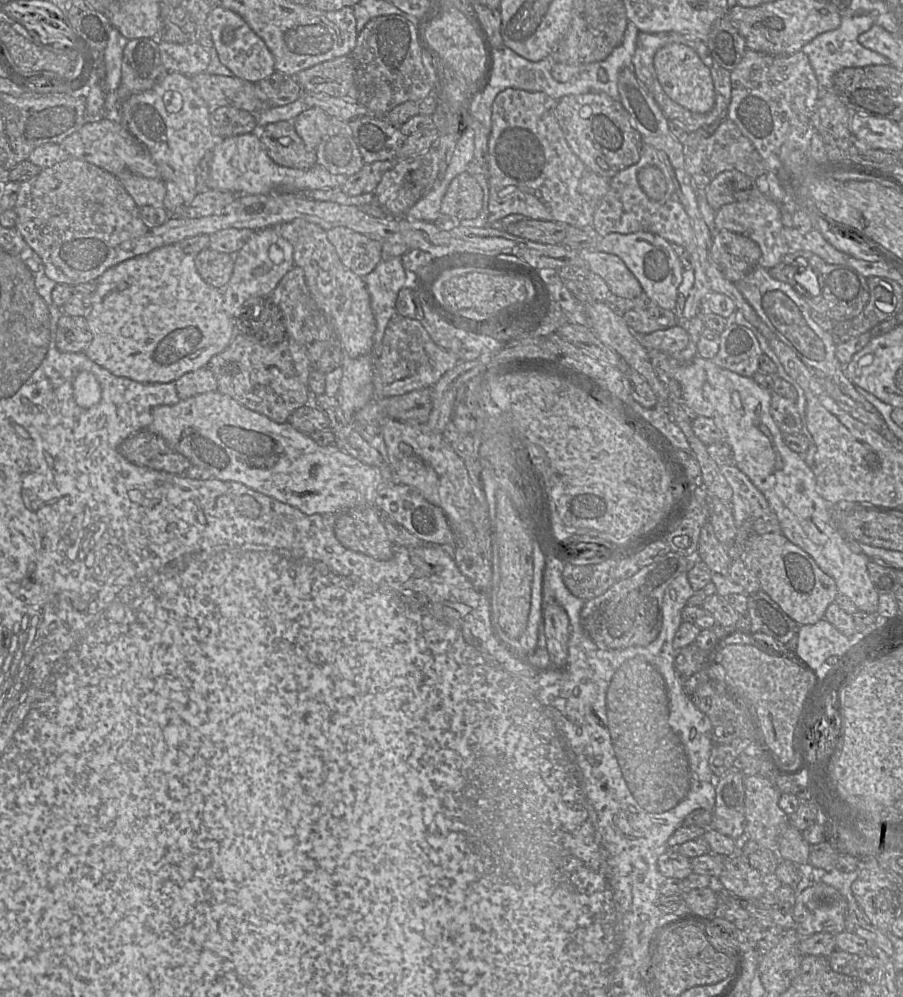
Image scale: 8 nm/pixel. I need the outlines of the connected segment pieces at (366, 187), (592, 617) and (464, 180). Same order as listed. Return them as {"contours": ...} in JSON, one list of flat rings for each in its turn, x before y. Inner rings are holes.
{"contours":[[[395,159,364,164,358,173,347,177,340,189,349,196,373,193,383,175,391,170,395,164]],[[698,549,694,558,670,551,652,564,640,567,632,577,617,580,602,595,585,601,580,612,584,631,599,648,605,650,648,645,657,638,661,630,666,589,677,576,687,572,697,561,701,561]],[[468,171,457,175,449,184,442,199,441,212,461,220,472,220,480,215,484,192,474,176]]]}

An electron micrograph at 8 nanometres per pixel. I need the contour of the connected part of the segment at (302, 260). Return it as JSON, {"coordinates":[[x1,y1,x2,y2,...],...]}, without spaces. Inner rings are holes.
{"coordinates":[[295,219,272,228,293,246,294,265,303,269,307,287,317,306,330,321,344,349,344,357,369,355,373,348,376,322,364,278,343,265,327,237,327,231,319,225]]}

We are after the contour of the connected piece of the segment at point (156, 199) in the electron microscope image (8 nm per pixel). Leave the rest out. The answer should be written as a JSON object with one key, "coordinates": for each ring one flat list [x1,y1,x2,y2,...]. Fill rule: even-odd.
{"coordinates":[[122,170,116,177,138,208,164,207,166,188,162,180,145,178,129,170]]}

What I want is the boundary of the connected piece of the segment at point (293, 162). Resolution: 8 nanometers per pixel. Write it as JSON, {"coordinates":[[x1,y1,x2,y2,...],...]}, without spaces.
{"coordinates":[[292,121,270,123,258,129,257,134,268,156,278,165,297,169,309,169,317,164,316,152,305,146,302,139,297,135]]}

